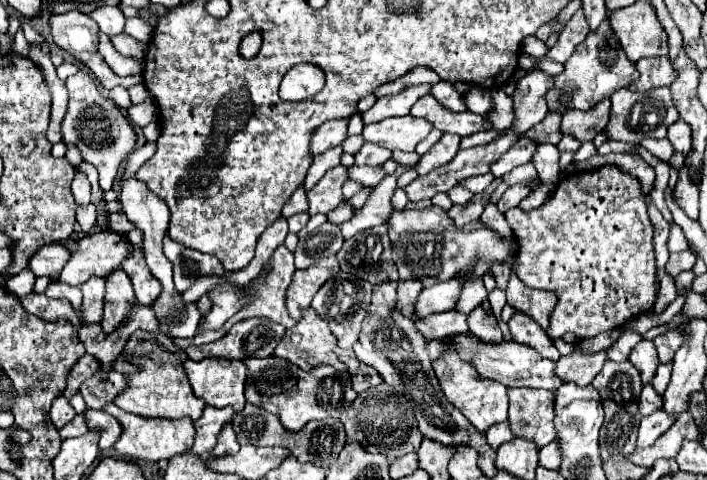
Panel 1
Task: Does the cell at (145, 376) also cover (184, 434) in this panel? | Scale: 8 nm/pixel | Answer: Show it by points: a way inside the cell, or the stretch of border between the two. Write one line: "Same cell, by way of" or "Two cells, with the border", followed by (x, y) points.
Two cells, with the border (113, 402), (122, 410), (138, 416), (158, 417), (161, 419), (189, 417), (193, 421)

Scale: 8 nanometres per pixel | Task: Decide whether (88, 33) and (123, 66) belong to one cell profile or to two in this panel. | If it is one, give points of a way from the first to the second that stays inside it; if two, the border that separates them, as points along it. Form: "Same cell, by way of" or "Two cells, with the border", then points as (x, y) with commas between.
Two cells, with the border (99, 32), (98, 52), (106, 61), (106, 64), (108, 64), (108, 66), (118, 76)

